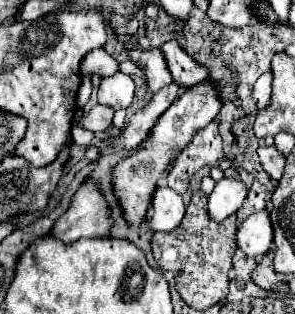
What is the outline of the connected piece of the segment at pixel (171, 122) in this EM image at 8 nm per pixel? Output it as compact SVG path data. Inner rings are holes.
M210 83L194 85L188 93L184 93L180 99L176 99L160 115L160 119L152 127L150 135L138 145L138 149L114 165L114 169L112 169L114 195L122 207L124 221L132 229L138 229L144 223L146 213L152 207L152 197L158 189L158 183L164 181L168 167L172 167L172 159L176 159L176 155L180 155L180 151L184 151L184 147L188 147L192 135L196 135L198 129L206 127L218 115L220 107L222 107L220 97Z

